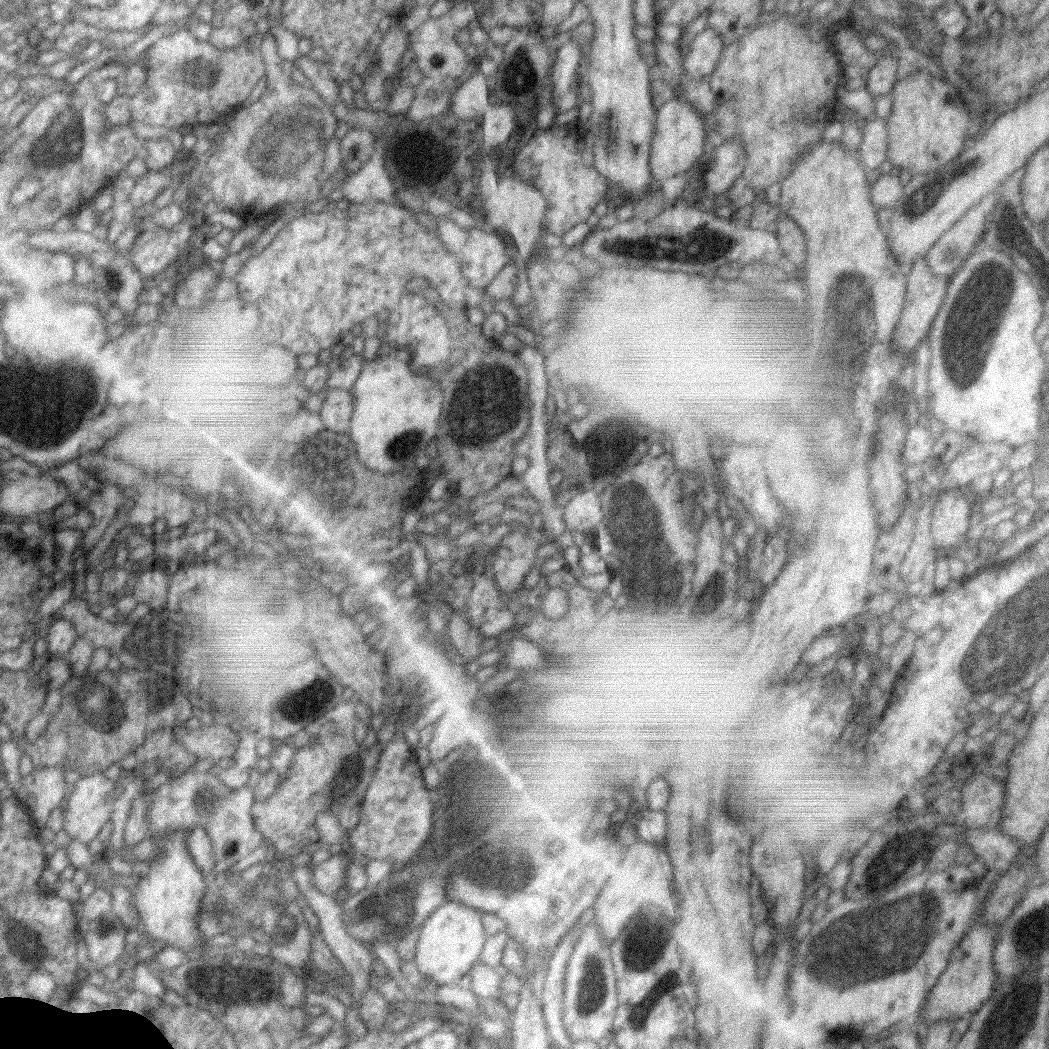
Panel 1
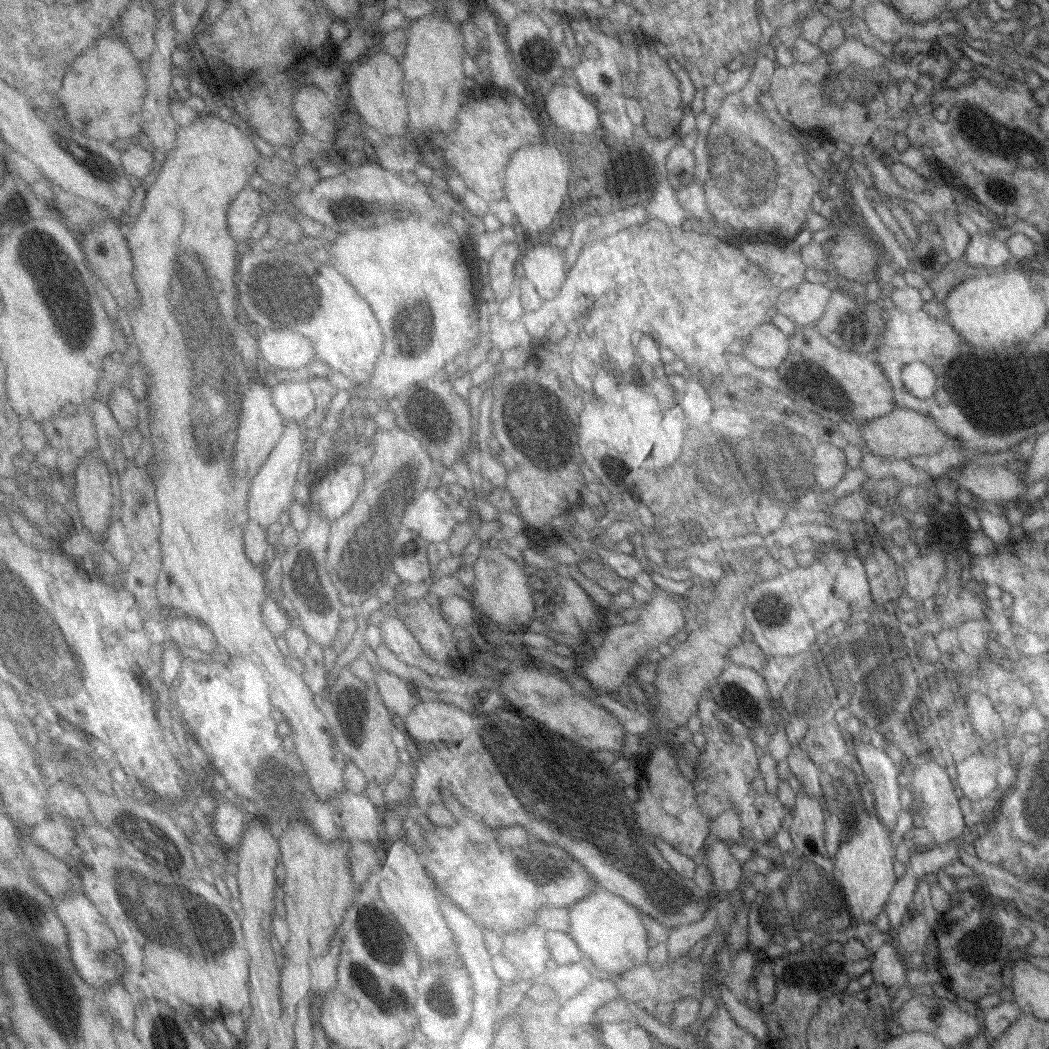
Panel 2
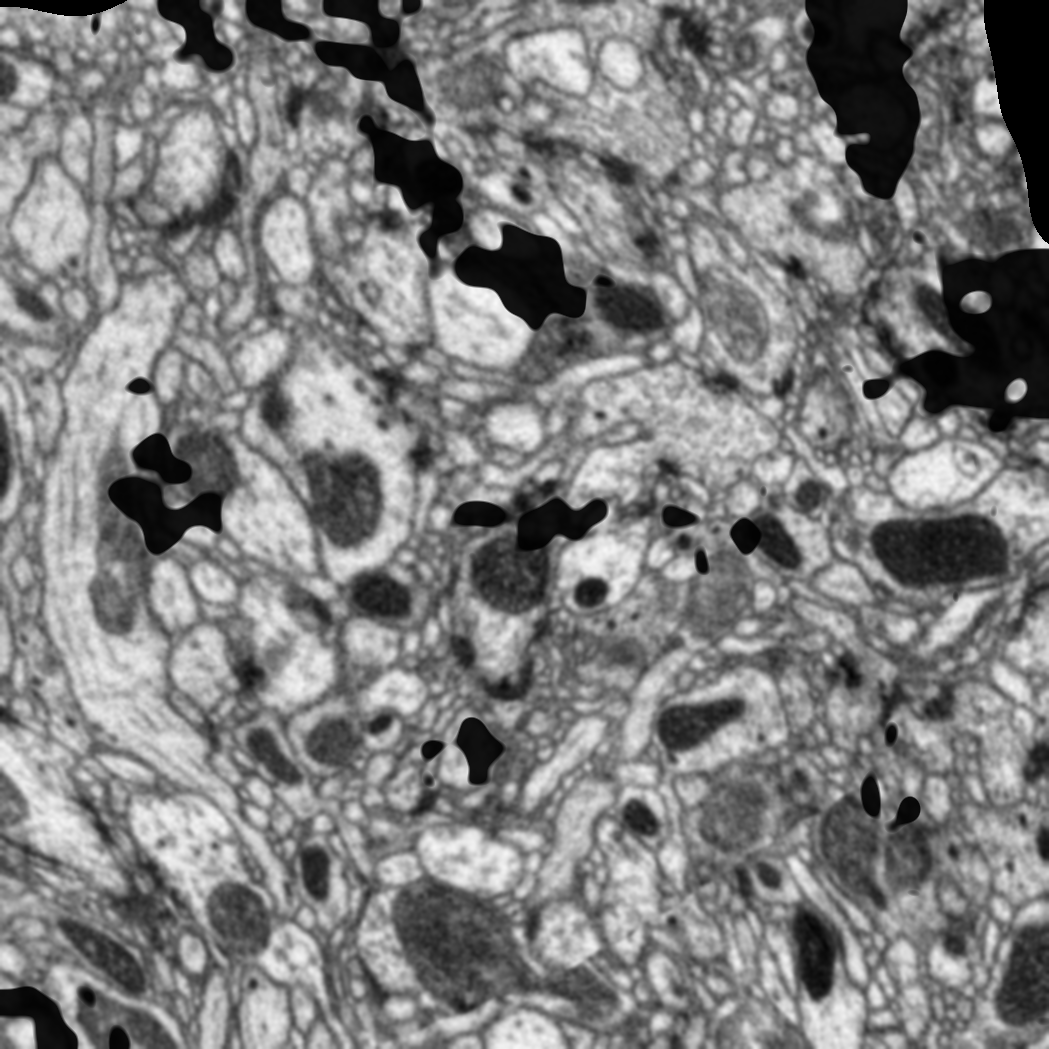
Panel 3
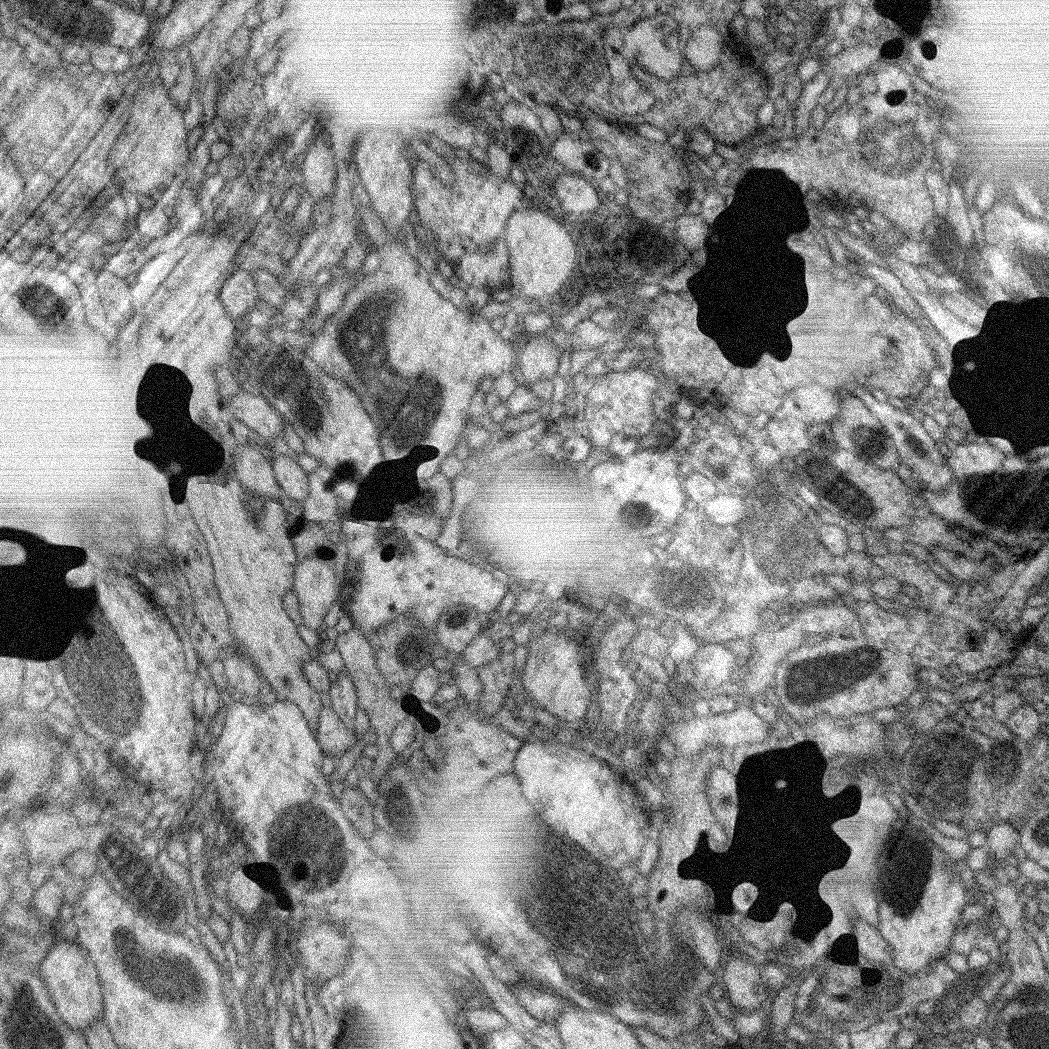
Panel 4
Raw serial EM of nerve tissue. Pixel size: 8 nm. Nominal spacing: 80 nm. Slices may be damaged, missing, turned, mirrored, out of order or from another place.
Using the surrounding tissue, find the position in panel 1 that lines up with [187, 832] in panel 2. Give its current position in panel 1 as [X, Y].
[862, 844]

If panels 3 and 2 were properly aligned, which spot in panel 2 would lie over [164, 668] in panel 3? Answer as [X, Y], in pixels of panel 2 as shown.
[239, 498]

